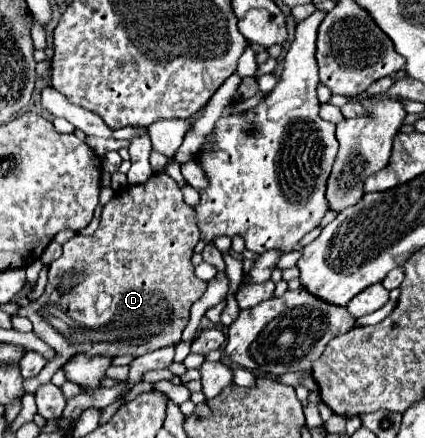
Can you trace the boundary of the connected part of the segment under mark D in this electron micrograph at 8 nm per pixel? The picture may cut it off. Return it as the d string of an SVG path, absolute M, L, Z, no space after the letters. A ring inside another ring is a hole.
M154 173L146 183L140 183L140 185L126 185L124 189L120 189L120 191L112 197L112 201L110 201L108 205L104 205L102 215L100 215L100 225L98 225L98 229L96 229L90 237L78 237L78 235L76 235L76 237L72 237L70 241L66 241L66 243L64 243L64 253L62 253L62 257L58 257L56 261L52 261L52 263L48 265L48 285L46 285L42 297L38 297L36 301L32 301L30 305L26 305L26 307L22 307L22 309L18 311L18 315L28 317L28 319L32 321L36 337L40 337L44 343L48 343L48 345L58 353L58 357L56 357L54 361L50 361L36 377L24 381L24 393L34 393L34 391L40 387L40 383L48 383L48 381L52 379L52 375L56 373L56 365L64 365L74 353L86 353L88 357L90 357L90 355L92 355L92 357L94 357L94 355L104 355L104 357L132 355L132 357L140 357L140 355L146 355L146 353L150 353L150 351L156 351L156 349L160 349L160 347L168 347L168 345L178 343L178 341L180 341L180 335L182 335L182 331L184 331L184 327L186 327L186 323L188 323L190 305L192 305L194 301L198 301L198 299L204 295L204 291L206 291L206 283L194 275L194 265L190 263L190 257L192 257L192 253L194 253L194 245L196 245L198 241L200 241L200 233L198 233L198 225L196 225L196 221L194 221L194 211L192 211L190 205L184 203L182 191L180 191L178 183L176 183L170 175L166 175L166 173L158 173L158 175L156 175L156 173Z

